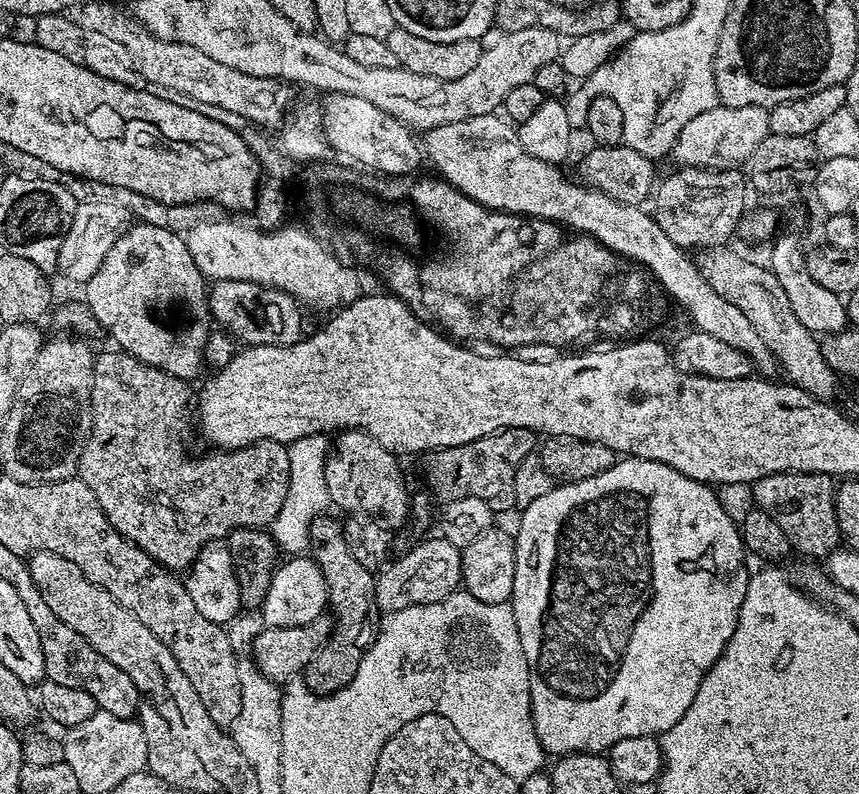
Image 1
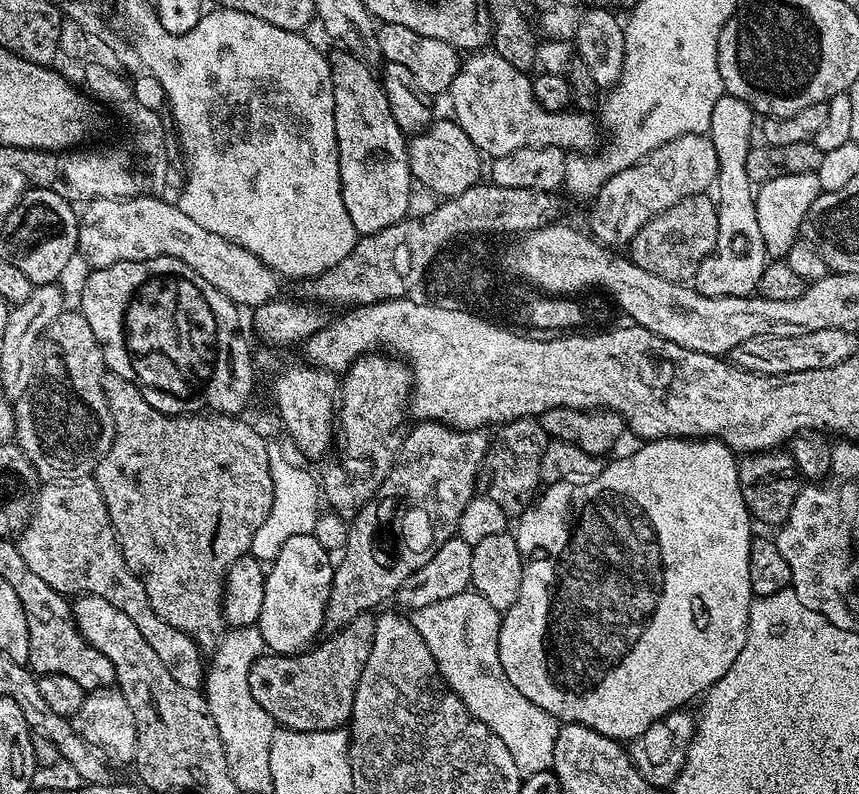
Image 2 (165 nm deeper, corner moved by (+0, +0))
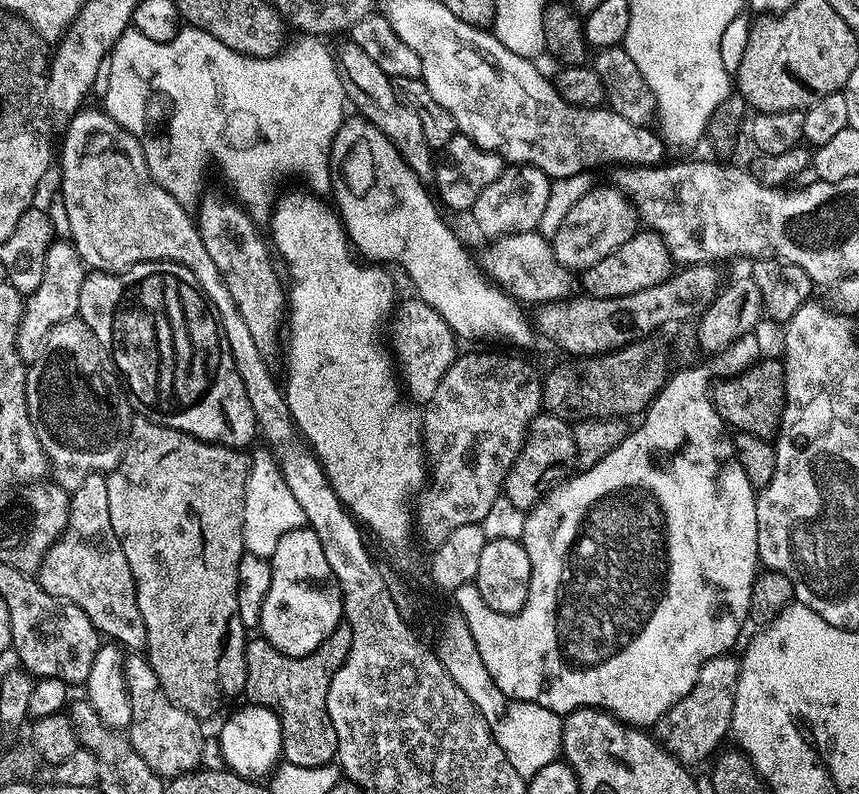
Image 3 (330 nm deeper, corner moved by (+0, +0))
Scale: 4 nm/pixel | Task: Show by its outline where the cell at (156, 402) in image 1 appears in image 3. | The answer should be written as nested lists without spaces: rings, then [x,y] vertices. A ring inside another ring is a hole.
[[[147,418],[133,419],[128,429],[128,442],[124,449],[124,457],[117,468],[107,473],[106,495],[110,506],[110,526],[114,526],[114,534],[118,534],[122,554],[126,554],[126,562],[130,562],[130,574],[136,583],[138,610],[142,614],[142,622],[146,626],[146,659],[158,678],[160,688],[175,704],[193,712],[198,718],[212,716],[227,700],[244,692],[246,682],[246,658],[244,646],[246,629],[236,617],[238,610],[238,562],[244,557],[244,495],[248,481],[249,457],[239,448],[228,448],[225,444],[209,444],[207,440],[199,440],[196,436],[186,434],[182,430],[167,428],[154,424]]]

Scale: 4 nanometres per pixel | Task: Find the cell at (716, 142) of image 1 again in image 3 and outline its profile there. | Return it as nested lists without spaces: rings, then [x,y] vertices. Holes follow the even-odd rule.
[[[594,186],[585,192],[581,200],[574,202],[574,210],[566,214],[566,222],[562,222],[562,226],[550,240],[557,258],[565,268],[569,270],[590,269],[598,262],[602,262],[606,254],[614,254],[614,250],[622,246],[622,242],[636,235],[638,208],[625,193],[624,196],[616,188]]]

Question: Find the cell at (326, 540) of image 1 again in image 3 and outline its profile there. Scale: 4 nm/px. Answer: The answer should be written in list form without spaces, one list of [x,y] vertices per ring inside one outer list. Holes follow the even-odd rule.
[[[341,622],[316,649],[305,656],[287,656],[263,638],[249,639],[244,646],[246,658],[247,699],[262,707],[272,708],[281,723],[281,753],[294,766],[322,766],[337,759],[338,734],[326,706],[330,682],[350,654],[352,625]]]

